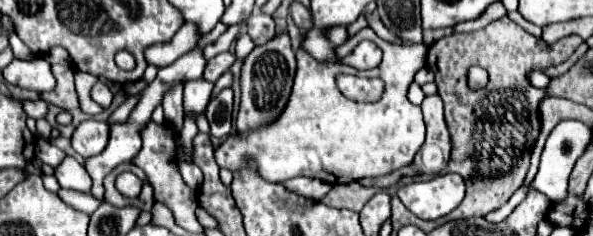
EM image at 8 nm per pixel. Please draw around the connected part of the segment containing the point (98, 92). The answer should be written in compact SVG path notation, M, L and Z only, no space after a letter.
M98 81L98 83L92 87L92 99L94 99L100 107L108 109L110 103L112 103L112 91L110 91L110 87L104 87L104 83Z

